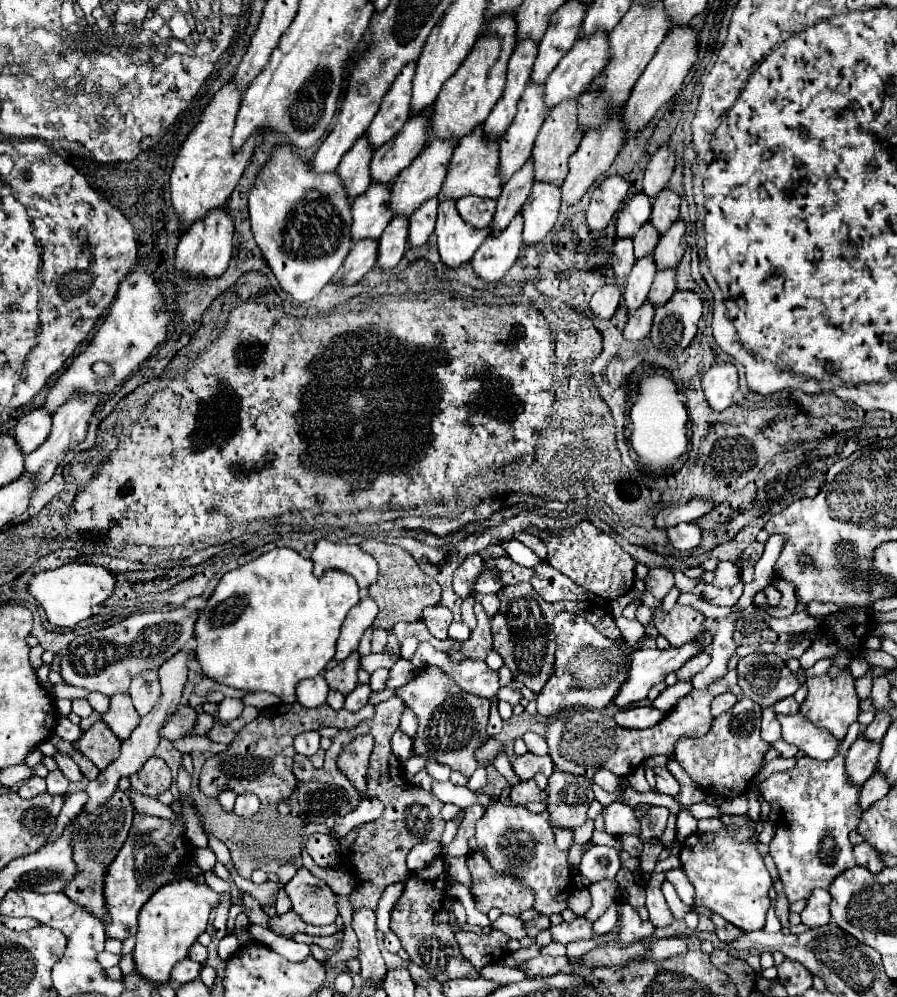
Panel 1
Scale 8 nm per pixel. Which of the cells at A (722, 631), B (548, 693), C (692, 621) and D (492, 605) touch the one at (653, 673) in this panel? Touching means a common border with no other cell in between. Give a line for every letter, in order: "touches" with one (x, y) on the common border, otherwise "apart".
A: touches (711, 637)
B: touches (627, 675)
C: touches (690, 640)
D: apart

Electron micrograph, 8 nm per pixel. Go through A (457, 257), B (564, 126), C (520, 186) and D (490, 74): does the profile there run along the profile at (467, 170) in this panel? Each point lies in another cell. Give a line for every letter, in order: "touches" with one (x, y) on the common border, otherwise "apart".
A: touches (449, 198)
B: apart
C: touches (501, 191)
D: touches (470, 132)

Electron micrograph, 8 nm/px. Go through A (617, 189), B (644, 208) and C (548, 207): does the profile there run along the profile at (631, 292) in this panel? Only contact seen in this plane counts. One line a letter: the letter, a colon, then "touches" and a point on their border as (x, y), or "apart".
A: apart
B: apart
C: apart

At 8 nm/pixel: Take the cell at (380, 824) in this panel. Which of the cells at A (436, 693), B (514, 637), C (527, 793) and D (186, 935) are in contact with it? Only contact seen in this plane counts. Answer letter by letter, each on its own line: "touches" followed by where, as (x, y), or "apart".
A: touches (402, 699)
B: apart
C: apart
D: apart

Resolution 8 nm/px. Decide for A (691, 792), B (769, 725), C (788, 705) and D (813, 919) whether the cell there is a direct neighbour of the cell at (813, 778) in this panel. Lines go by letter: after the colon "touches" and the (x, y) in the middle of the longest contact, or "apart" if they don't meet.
A: apart
B: apart
C: apart
D: touches (814, 888)

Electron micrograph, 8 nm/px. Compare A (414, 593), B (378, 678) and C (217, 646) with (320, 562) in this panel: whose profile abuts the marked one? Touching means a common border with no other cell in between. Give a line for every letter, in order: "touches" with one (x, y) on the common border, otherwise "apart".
A: touches (376, 563)
B: apart
C: touches (336, 569)

